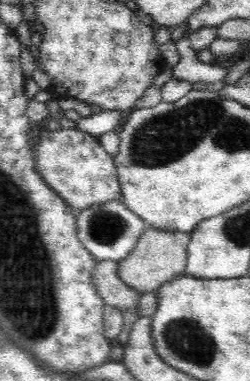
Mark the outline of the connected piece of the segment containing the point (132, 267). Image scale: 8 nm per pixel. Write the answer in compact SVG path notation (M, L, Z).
M147 226L140 235L132 252L123 258L118 265L118 276L122 283L126 283L135 292L144 295L156 292L166 282L172 280L176 275L184 275L187 267L187 248L191 233L166 232L158 228Z

